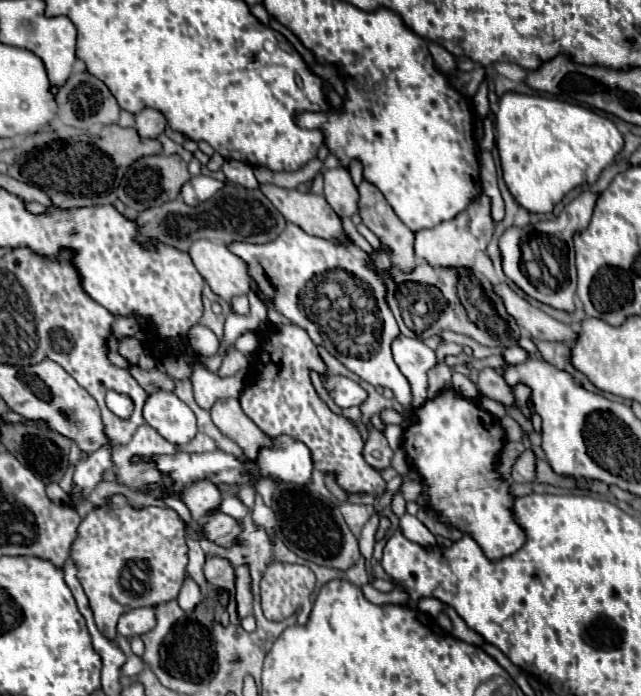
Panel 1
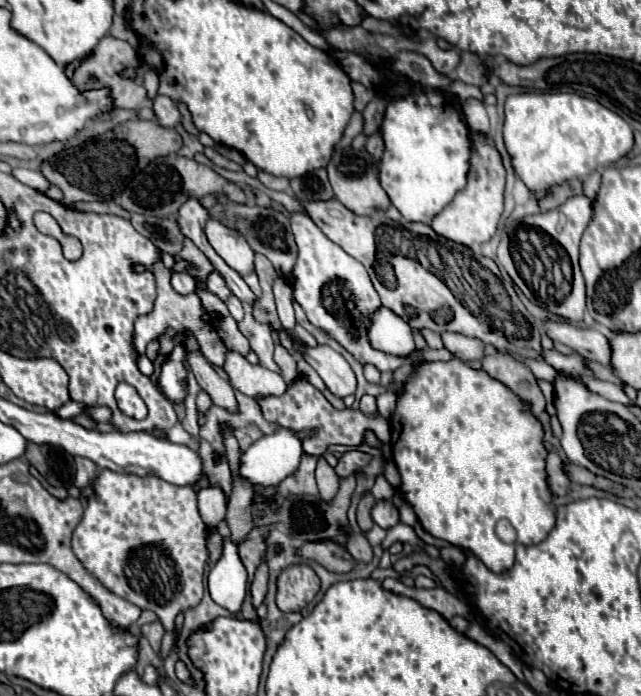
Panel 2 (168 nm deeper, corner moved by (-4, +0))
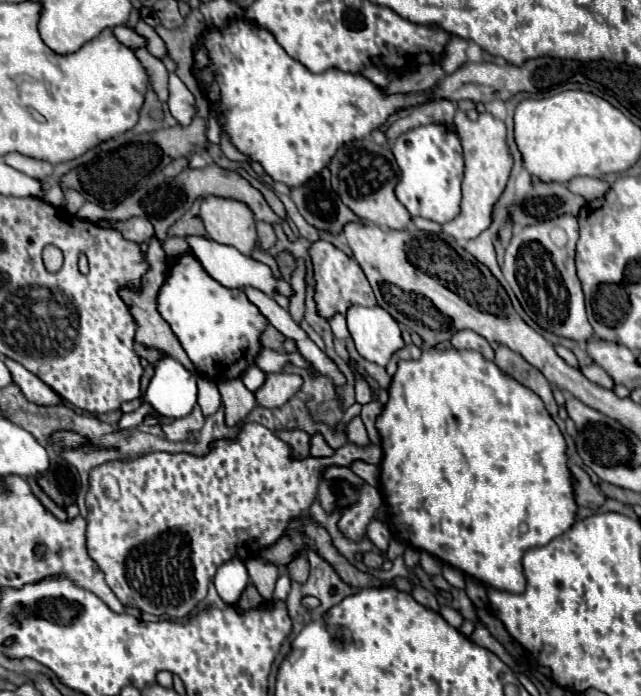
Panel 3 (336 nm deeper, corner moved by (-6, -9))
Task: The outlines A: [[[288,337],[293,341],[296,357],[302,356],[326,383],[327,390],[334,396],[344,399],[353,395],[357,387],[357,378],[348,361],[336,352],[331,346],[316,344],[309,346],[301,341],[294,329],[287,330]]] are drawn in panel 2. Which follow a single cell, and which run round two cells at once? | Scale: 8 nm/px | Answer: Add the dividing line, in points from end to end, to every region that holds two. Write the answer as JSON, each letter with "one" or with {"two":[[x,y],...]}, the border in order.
{"A":"one"}

